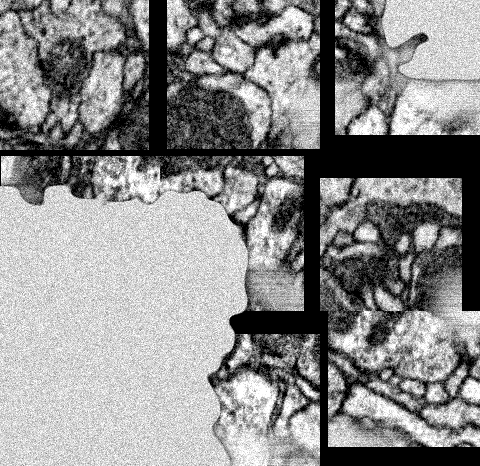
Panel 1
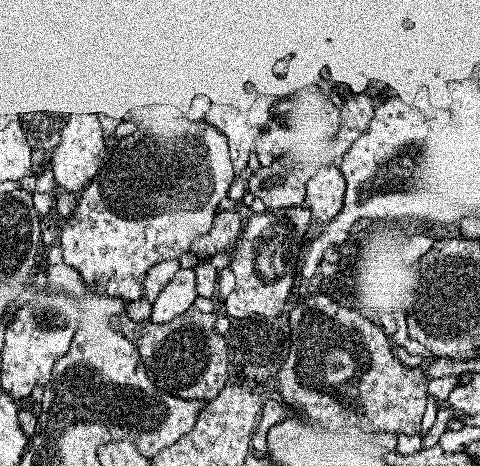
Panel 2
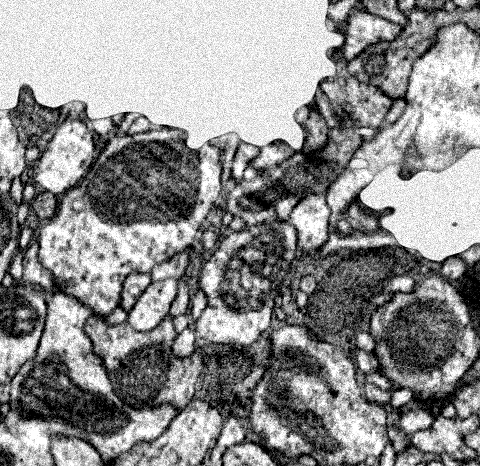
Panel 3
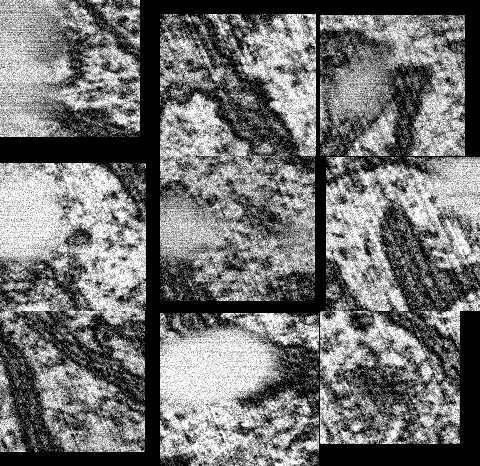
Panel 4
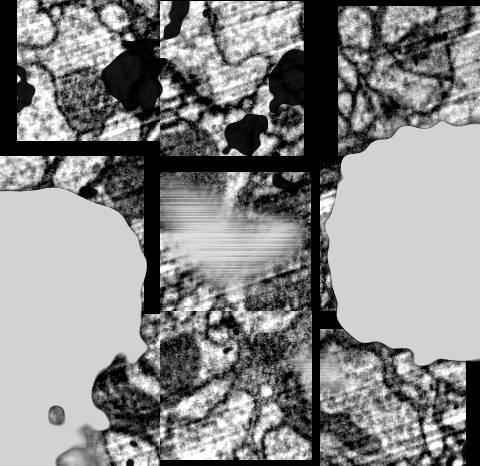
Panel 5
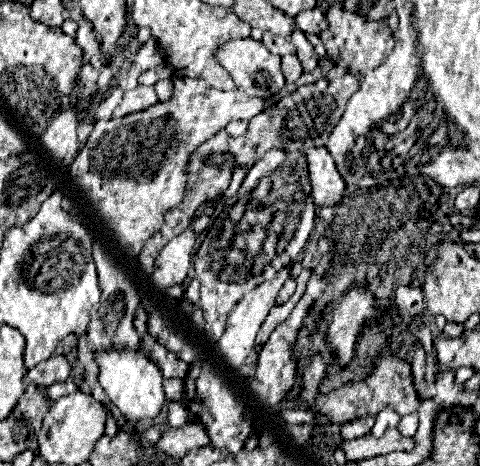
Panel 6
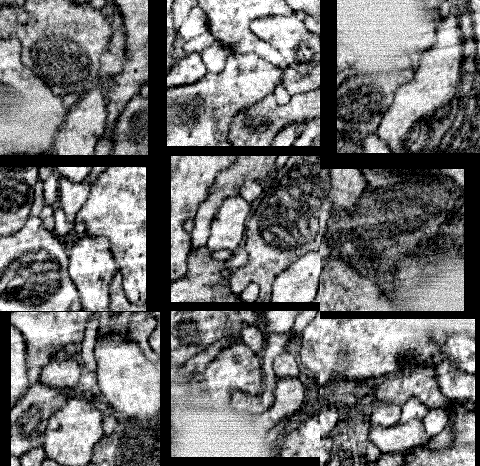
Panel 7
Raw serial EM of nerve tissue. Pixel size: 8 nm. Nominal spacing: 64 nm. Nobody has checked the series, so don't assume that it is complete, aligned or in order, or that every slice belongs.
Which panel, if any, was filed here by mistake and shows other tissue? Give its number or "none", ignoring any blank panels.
4

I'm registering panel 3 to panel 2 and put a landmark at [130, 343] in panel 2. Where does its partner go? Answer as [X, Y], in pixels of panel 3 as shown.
[99, 348]

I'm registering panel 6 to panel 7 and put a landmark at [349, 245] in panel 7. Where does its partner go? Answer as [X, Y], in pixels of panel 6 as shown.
[333, 243]

